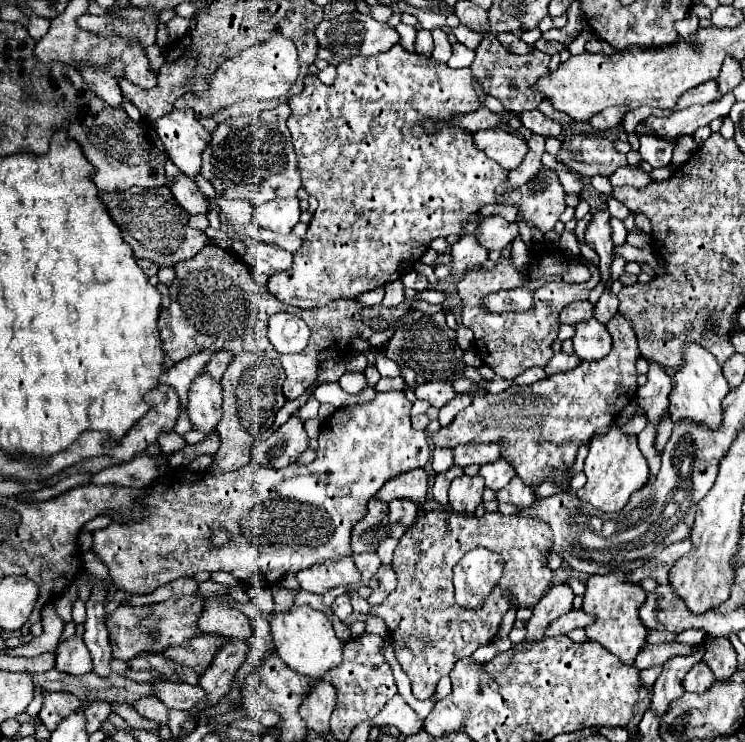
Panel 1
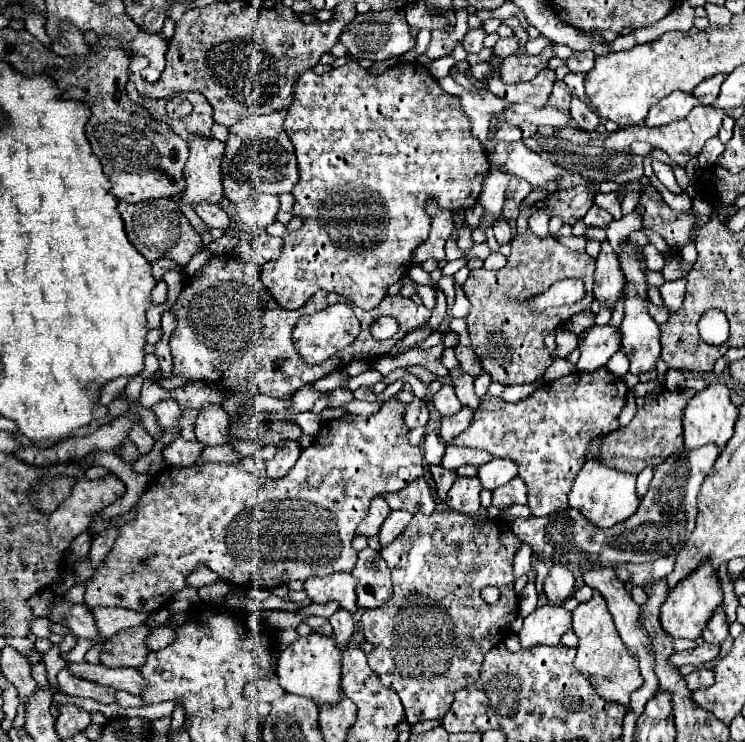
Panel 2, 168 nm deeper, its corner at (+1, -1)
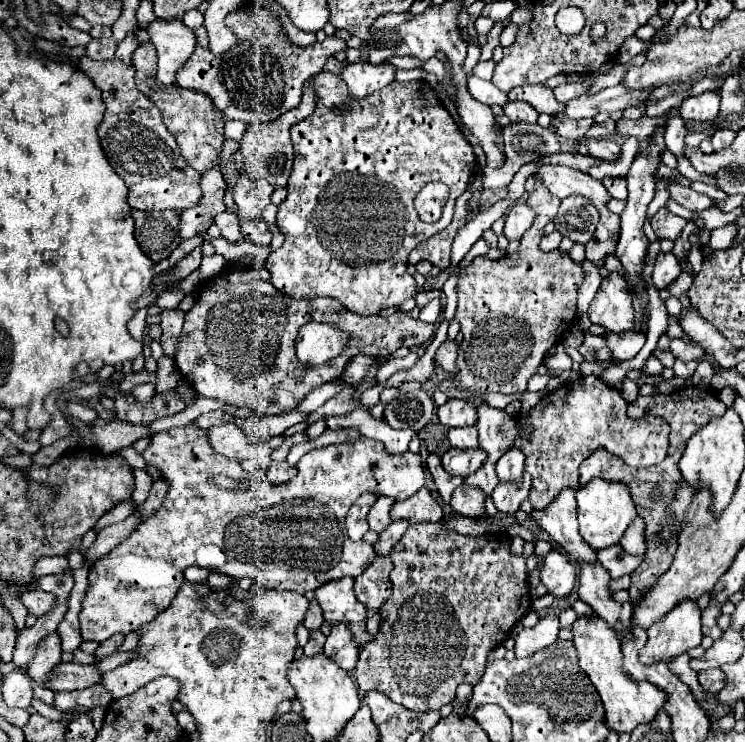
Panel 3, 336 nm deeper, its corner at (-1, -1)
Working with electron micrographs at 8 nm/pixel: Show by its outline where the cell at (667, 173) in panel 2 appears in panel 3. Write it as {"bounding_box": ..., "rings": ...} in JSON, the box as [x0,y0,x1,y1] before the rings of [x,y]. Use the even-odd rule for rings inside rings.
{"bounding_box":[667,183,711,211],"rings":[[[669,183],[667,191],[669,191],[671,199],[675,199],[679,205],[683,205],[689,211],[703,211],[703,209],[711,207],[711,199],[707,195],[693,191],[691,187],[679,187],[675,183]]]}

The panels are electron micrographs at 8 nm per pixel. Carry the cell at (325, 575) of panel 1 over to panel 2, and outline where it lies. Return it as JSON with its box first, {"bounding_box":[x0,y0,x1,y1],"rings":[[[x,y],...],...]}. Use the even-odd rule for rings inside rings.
{"bounding_box":[305,573,357,613],"rings":[[[333,573],[327,577],[309,577],[305,581],[305,591],[313,603],[329,603],[339,601],[339,607],[355,613],[357,599],[355,599],[357,579],[351,573]]]}

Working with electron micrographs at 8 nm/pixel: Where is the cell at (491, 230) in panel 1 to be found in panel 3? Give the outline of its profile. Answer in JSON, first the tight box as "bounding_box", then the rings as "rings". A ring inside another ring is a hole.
{"bounding_box":[503,203,535,241],"rings":[[[517,203],[511,207],[511,211],[507,213],[505,217],[505,227],[503,227],[503,235],[509,239],[509,241],[515,241],[515,239],[521,239],[523,233],[531,227],[535,219],[535,213],[525,205],[525,203]]]}

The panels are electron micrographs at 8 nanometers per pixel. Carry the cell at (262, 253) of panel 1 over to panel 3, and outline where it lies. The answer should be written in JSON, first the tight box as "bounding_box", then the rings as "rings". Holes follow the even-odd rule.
{"bounding_box":[241,219,271,247],"rings":[[[253,219],[253,221],[245,221],[241,223],[241,235],[257,245],[269,247],[271,245],[271,231],[267,227],[267,223],[263,219]]]}

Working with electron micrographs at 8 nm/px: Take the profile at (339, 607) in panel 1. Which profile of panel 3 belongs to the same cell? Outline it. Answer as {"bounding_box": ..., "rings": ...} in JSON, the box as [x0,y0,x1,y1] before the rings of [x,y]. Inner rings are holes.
{"bounding_box":[323,623,359,671],"rings":[[[345,623],[331,625],[331,633],[327,635],[327,643],[323,651],[325,655],[331,655],[331,659],[335,659],[345,671],[355,669],[355,663],[359,659],[357,643],[351,631],[345,627]]]}

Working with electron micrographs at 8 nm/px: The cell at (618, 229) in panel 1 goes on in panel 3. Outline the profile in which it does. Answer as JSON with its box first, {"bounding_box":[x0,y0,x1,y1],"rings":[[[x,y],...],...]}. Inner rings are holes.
{"bounding_box":[603,179,627,199],"rings":[[[603,179],[603,185],[615,199],[627,199],[627,183],[625,179]]]}

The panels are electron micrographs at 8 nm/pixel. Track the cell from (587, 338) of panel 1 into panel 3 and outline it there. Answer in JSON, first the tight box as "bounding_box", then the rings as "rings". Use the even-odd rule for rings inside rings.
{"bounding_box":[603,331,645,361],"rings":[[[633,331],[607,333],[603,339],[605,339],[605,345],[611,349],[613,357],[619,361],[633,359],[639,353],[639,349],[645,345],[645,335],[639,335]]]}

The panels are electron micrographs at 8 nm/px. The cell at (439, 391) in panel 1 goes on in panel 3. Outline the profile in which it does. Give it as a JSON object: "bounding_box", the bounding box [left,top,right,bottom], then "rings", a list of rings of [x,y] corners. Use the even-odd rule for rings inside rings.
{"bounding_box":[437,399,475,427],"rings":[[[449,399],[437,409],[437,415],[445,427],[467,427],[475,423],[475,405],[463,399]]]}

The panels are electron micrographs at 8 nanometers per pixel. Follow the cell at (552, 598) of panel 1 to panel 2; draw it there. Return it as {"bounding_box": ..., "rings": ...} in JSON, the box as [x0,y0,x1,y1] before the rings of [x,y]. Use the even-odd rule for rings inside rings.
{"bounding_box":[543,561,575,605],"rings":[[[553,561],[551,565],[551,571],[549,575],[545,577],[543,581],[545,585],[545,595],[549,599],[549,603],[553,605],[561,605],[563,601],[567,601],[573,593],[573,587],[575,587],[575,573],[561,565],[559,561]]]}

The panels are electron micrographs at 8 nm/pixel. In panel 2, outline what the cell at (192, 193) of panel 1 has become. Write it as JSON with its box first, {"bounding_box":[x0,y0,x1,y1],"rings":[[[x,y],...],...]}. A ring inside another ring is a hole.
{"bounding_box":[195,203,231,231],"rings":[[[201,203],[201,205],[195,205],[195,211],[207,223],[207,227],[217,227],[221,231],[227,231],[231,227],[231,217],[219,205]]]}

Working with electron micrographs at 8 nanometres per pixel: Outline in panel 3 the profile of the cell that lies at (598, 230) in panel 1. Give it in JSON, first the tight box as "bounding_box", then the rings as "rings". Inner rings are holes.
{"bounding_box":[589,271,635,331],"rings":[[[611,271],[595,299],[589,307],[589,319],[595,325],[605,325],[607,331],[629,331],[631,319],[635,319],[635,313],[631,311],[631,297],[627,295],[627,283],[617,273]]]}

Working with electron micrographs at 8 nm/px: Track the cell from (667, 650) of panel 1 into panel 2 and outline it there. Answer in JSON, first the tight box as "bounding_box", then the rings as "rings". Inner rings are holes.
{"bounding_box":[671,643,721,667],"rings":[[[703,643],[701,647],[695,647],[693,651],[683,651],[683,653],[675,653],[671,663],[681,667],[681,665],[703,665],[703,663],[709,663],[713,661],[717,655],[719,655],[721,647],[713,647],[713,645],[707,645]]]}

